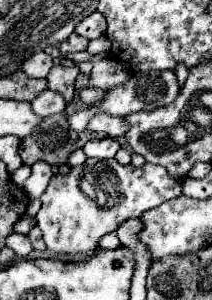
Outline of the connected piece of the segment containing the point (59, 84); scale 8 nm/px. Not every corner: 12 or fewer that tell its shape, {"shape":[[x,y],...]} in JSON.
{"shape":[[54,66],[48,74],[48,88],[74,98],[78,66]]}

